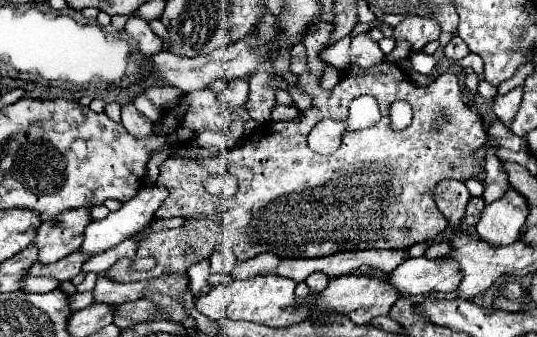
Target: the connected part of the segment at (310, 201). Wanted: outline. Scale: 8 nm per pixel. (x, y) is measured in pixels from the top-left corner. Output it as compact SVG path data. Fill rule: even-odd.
M319 23L309 31L309 35L303 39L303 45L307 47L307 69L297 77L297 87L305 91L309 97L313 97L313 103L309 109L301 111L291 121L269 122L262 124L260 128L247 136L239 145L229 151L217 153L217 157L201 157L201 159L181 159L171 157L159 167L159 179L157 185L165 185L169 189L169 197L163 201L161 209L155 213L157 219L165 217L189 217L183 227L179 229L165 229L157 233L149 233L139 241L139 259L153 257L157 265L151 271L135 271L131 269L133 259L121 259L115 263L107 275L113 281L119 283L131 283L139 279L153 279L163 273L185 273L191 263L199 263L203 259L209 259L215 247L221 241L235 243L235 253L239 261L247 261L259 253L275 253L279 257L319 257L319 255L333 255L339 251L359 251L359 249L407 249L419 241L433 241L439 233L447 229L447 219L441 215L441 211L435 205L433 199L433 187L443 179L477 179L485 185L485 171L475 159L475 151L487 141L485 129L481 127L479 115L475 115L465 103L461 95L461 87L457 87L457 75L455 73L443 73L437 81L433 81L429 87L417 87L409 81L409 75L397 67L397 63L383 61L375 67L361 69L357 65L349 65L345 69L345 77L331 89L325 91L319 81L325 73L327 63L319 57L323 49L331 45L331 33L333 23ZM359 95L373 95L381 105L381 123L377 123L371 129L361 129L355 133L347 133L343 139L343 145L333 155L315 155L307 147L307 135L313 129L313 125L321 119L338 121L347 120L349 105ZM395 101L407 101L413 107L413 121L403 131L393 131L389 121L389 107ZM437 117L445 117L445 123L441 129L435 131ZM221 169L231 171L239 181L239 191L231 201L223 201L215 195L209 195L203 189L203 181L211 173L221 173ZM235 219L245 219L245 225L239 227Z

